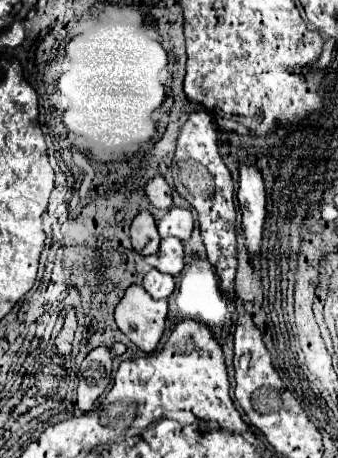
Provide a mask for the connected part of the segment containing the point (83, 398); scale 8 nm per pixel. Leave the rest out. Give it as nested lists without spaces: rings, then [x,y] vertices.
[[[113,344],[109,348],[99,346],[91,350],[79,368],[79,386],[77,386],[77,406],[81,412],[91,412],[97,398],[105,392],[111,382],[113,358],[125,352],[125,344]]]

